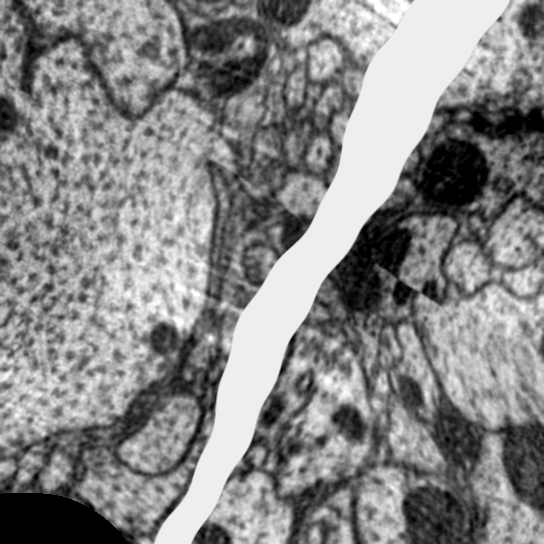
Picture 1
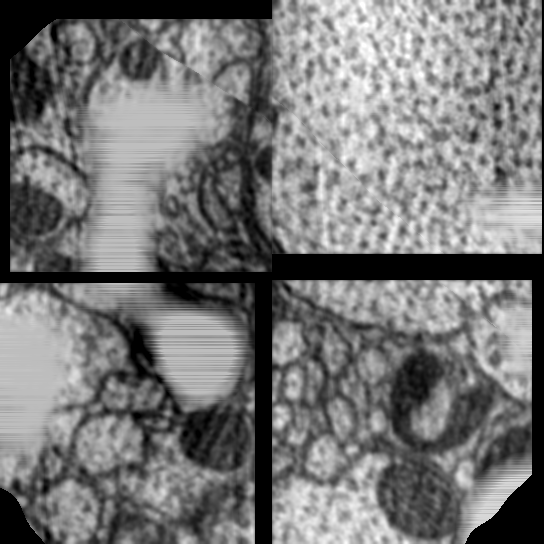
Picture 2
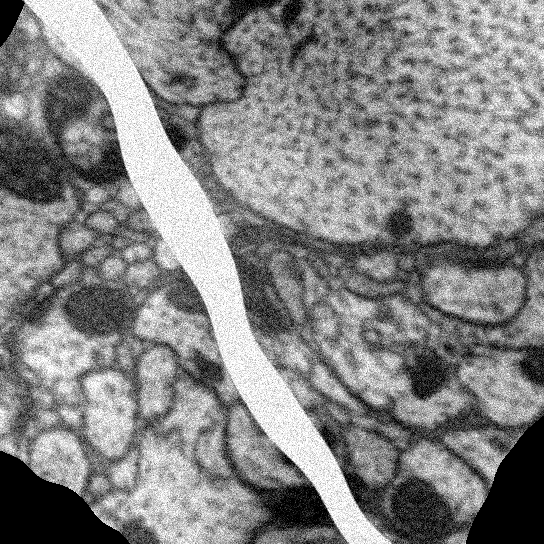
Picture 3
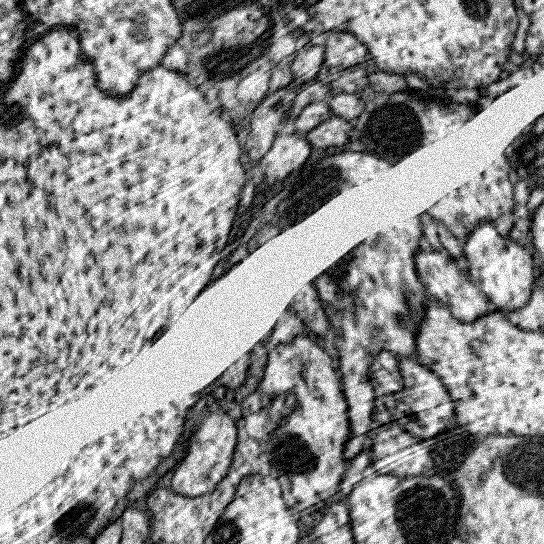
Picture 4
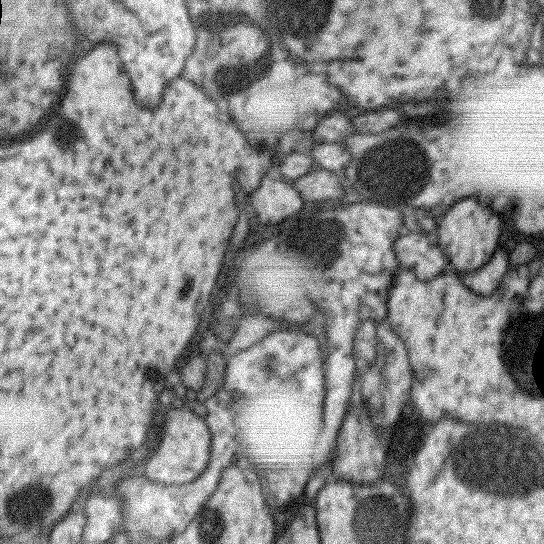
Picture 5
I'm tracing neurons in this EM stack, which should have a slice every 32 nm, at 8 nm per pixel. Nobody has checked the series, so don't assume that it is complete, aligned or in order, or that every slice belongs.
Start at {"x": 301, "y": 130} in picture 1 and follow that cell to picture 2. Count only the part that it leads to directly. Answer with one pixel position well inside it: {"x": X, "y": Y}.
{"x": 316, "y": 380}

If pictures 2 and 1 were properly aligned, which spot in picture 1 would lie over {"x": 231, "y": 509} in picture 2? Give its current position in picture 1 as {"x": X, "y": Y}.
{"x": 495, "y": 112}

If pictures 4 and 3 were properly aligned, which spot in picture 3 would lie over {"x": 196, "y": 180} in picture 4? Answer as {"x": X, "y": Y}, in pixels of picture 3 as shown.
{"x": 261, "y": 170}

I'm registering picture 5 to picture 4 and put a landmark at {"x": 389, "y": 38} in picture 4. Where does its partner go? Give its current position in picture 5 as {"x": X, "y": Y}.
{"x": 371, "y": 73}

